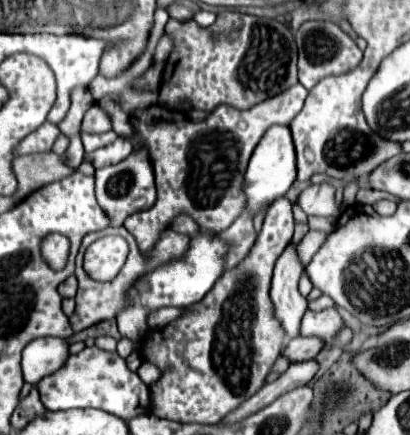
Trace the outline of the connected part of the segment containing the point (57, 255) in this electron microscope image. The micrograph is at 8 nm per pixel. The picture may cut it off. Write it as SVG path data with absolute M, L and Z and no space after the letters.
M49 234L43 238L41 242L41 254L43 260L53 268L53 270L61 270L67 262L69 256L70 242L61 234Z

